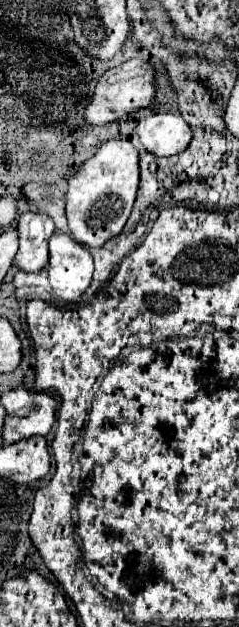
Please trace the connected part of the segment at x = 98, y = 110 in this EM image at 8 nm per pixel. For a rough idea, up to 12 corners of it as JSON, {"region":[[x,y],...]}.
{"region":[[141,59],[105,71],[85,109],[105,125],[153,101],[151,65]]}

